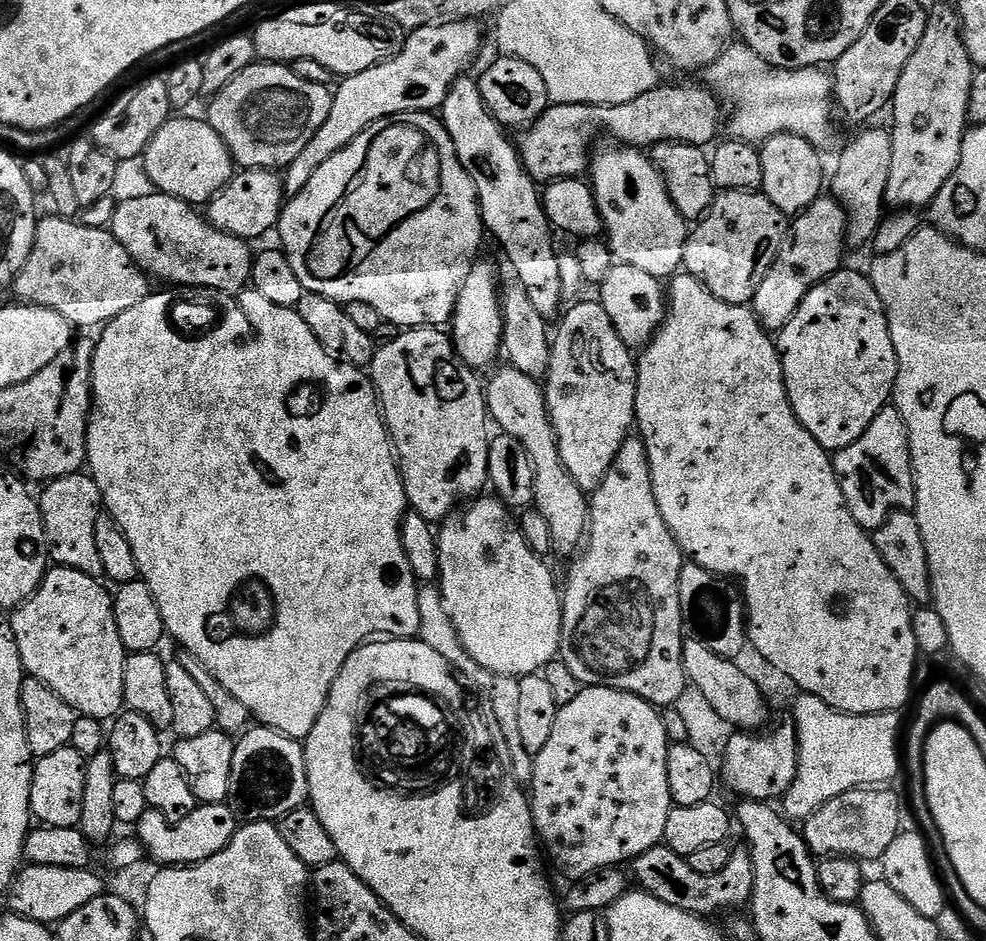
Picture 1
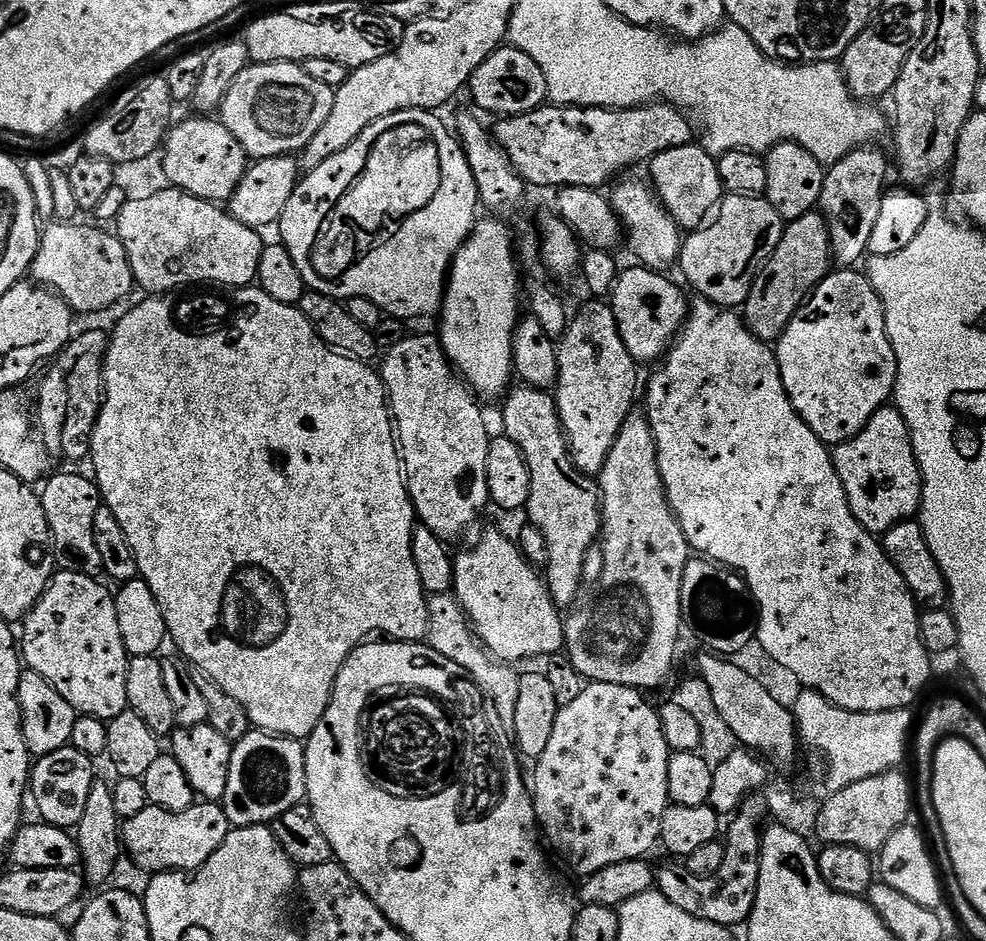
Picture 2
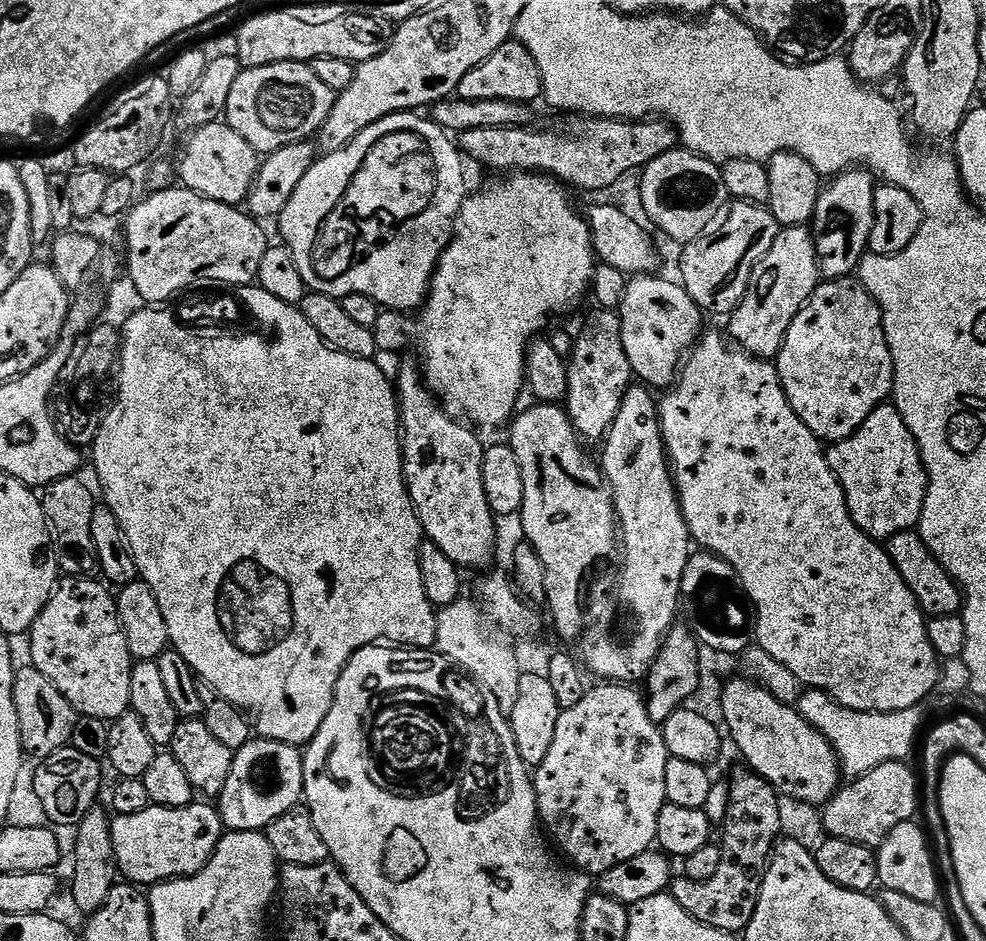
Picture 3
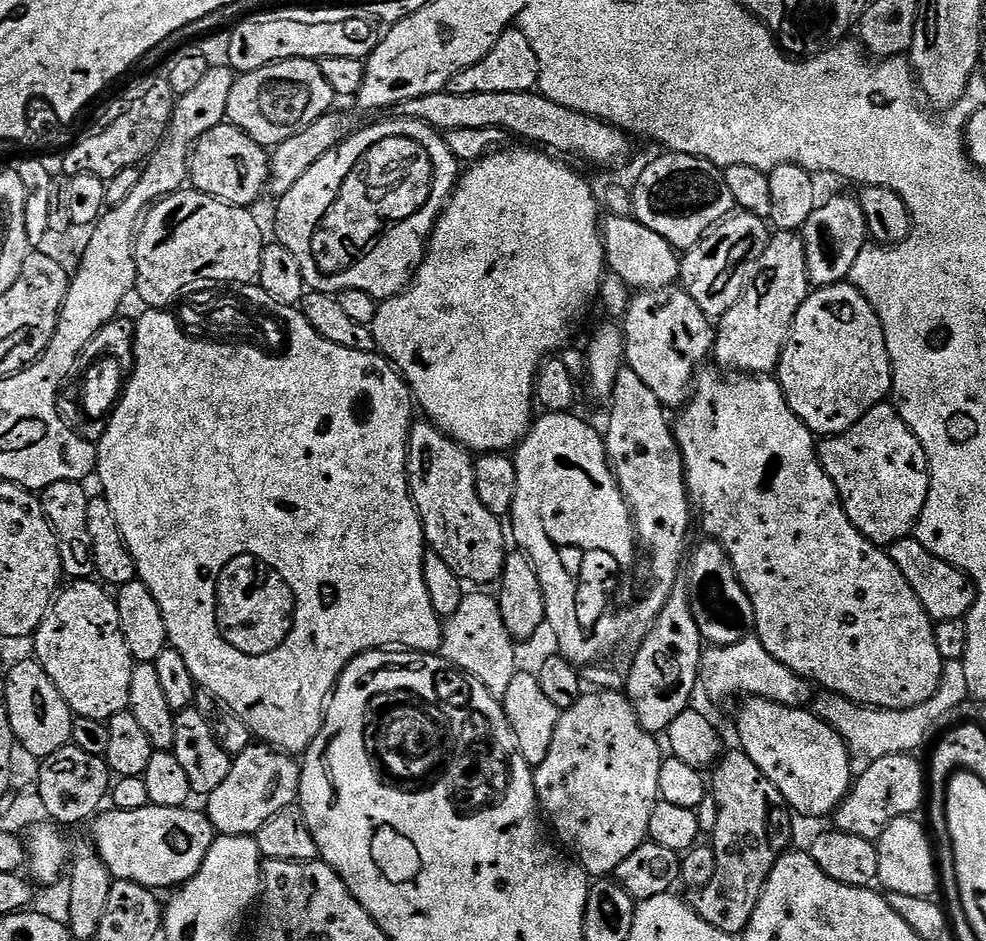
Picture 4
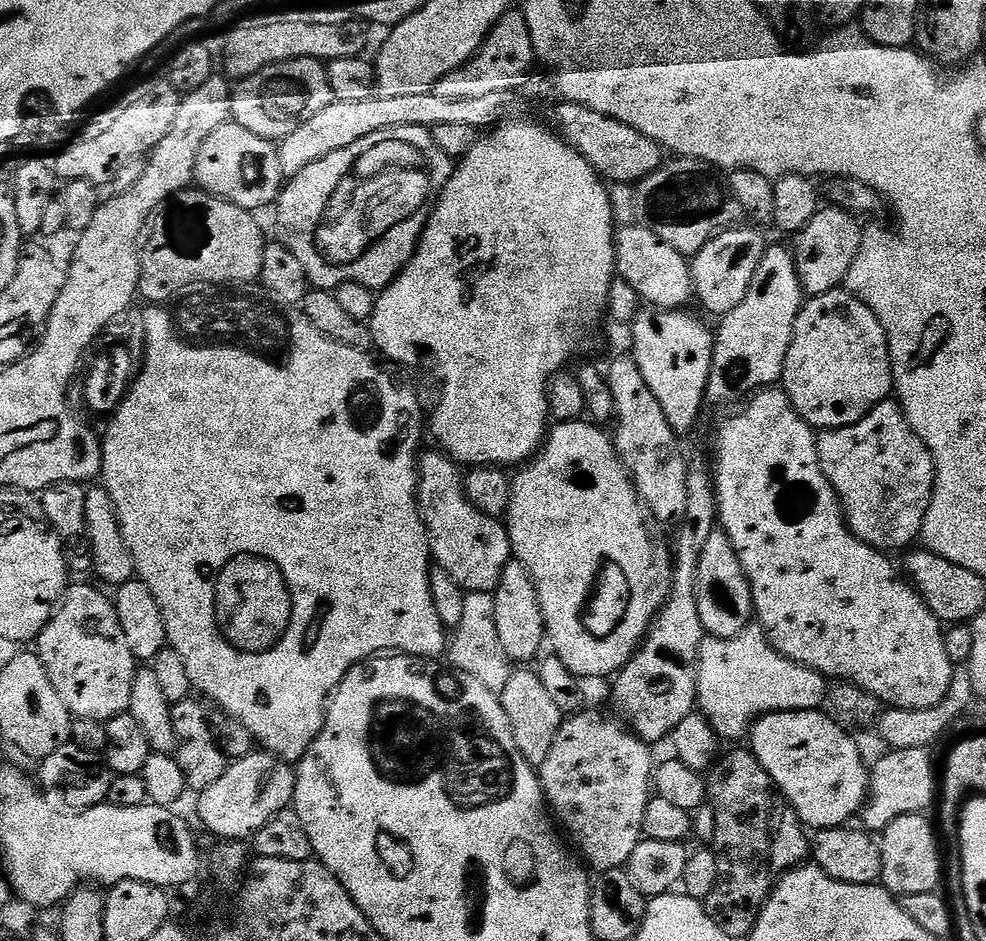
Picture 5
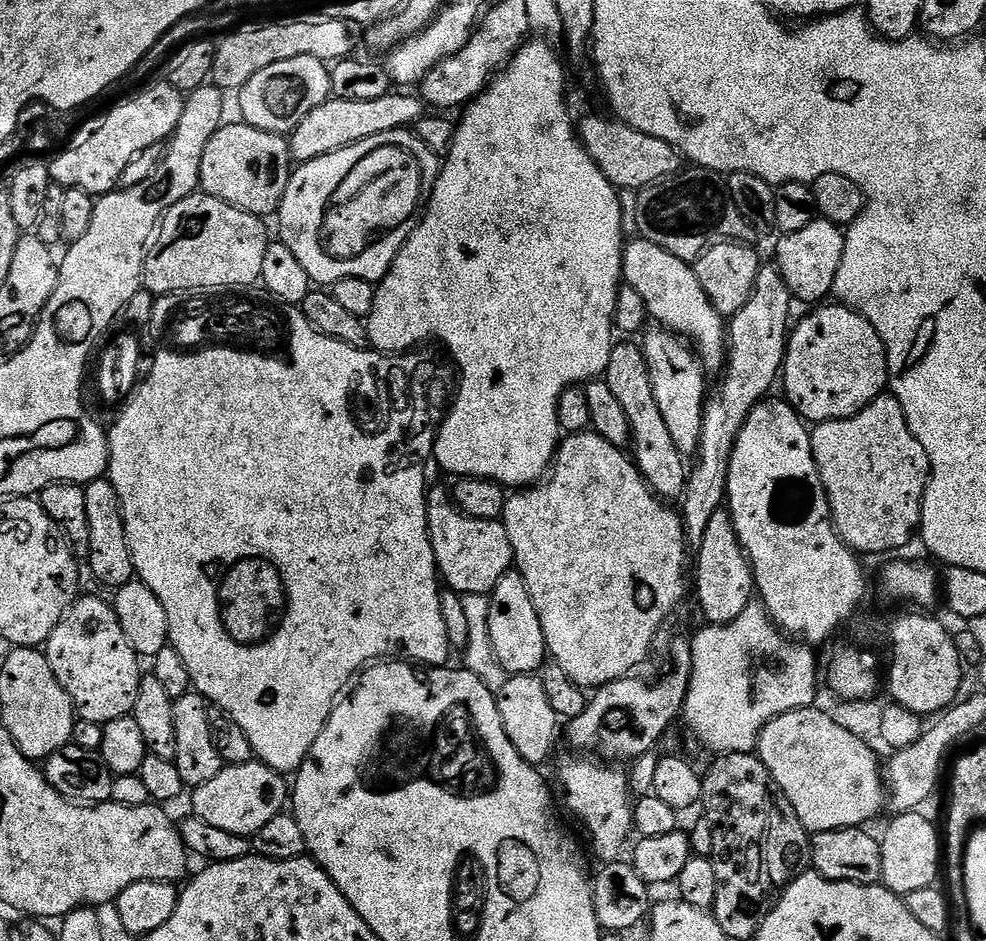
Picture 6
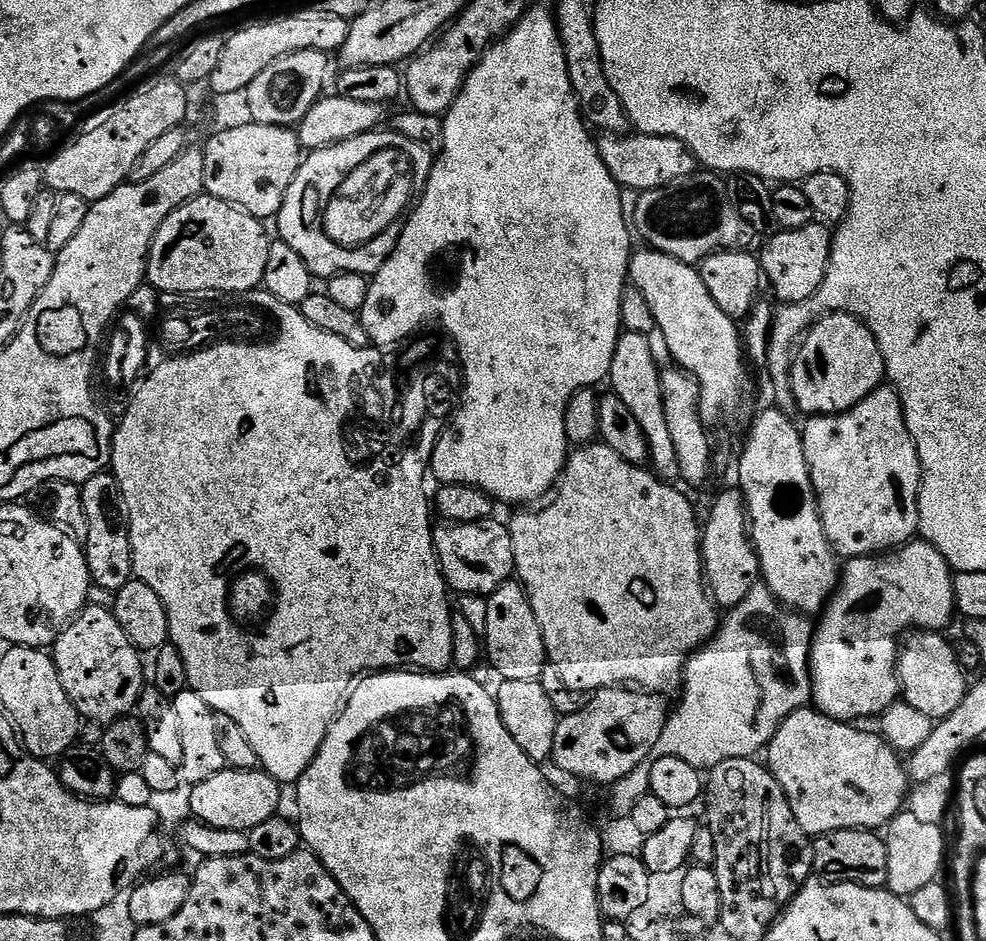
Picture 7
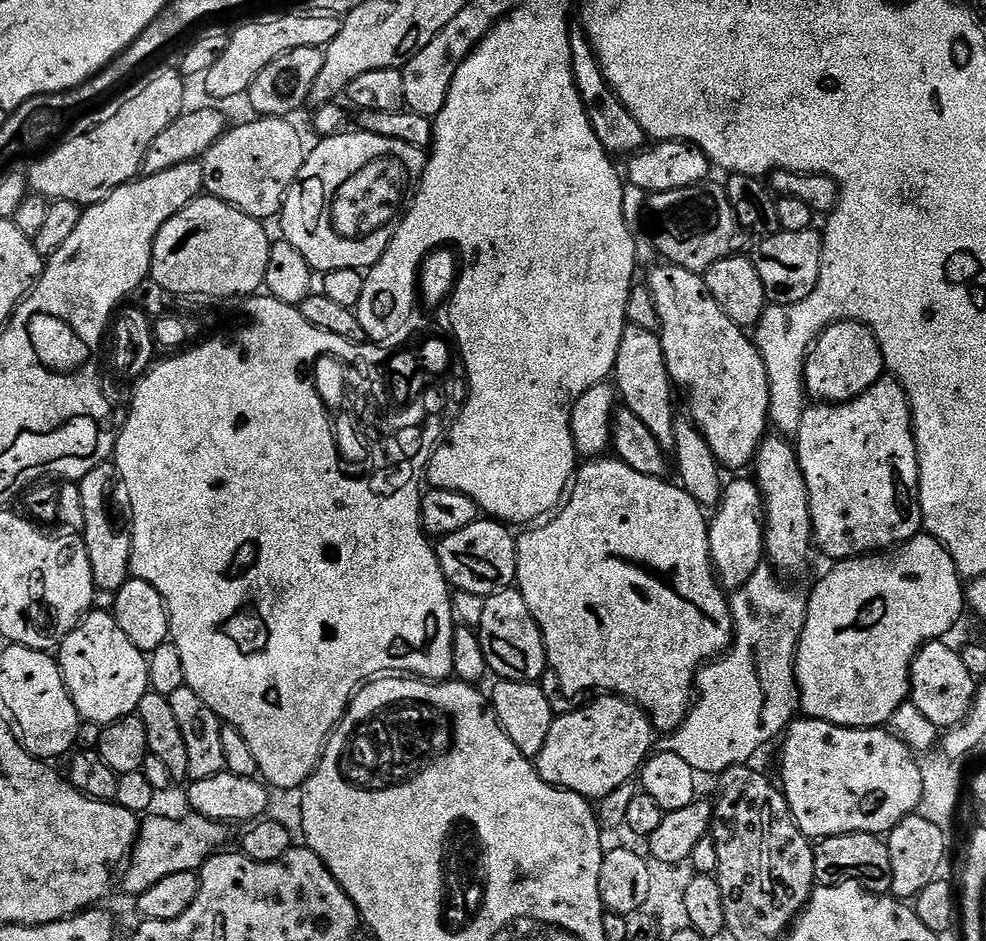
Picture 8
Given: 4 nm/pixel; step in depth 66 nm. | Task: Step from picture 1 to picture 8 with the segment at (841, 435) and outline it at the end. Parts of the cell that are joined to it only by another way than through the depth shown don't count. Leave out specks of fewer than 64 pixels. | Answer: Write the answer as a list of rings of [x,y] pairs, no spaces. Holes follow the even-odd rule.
[[[843,320],[840,324],[829,326],[808,351],[808,360],[804,364],[804,387],[813,401],[846,404],[849,400],[861,396],[866,390],[870,390],[870,386],[877,384],[885,372],[884,355],[879,342],[876,341],[876,335],[868,329],[868,325],[853,320]]]

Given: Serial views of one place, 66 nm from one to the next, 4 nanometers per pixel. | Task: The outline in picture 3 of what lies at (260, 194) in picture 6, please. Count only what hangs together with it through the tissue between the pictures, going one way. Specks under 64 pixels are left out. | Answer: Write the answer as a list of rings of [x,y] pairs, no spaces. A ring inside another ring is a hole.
[[[217,122],[215,124],[203,124],[202,127],[195,129],[191,133],[192,136],[188,140],[188,145],[184,148],[184,157],[180,160],[180,180],[179,183],[183,185],[183,187],[188,188],[191,192],[197,192],[200,196],[205,196],[206,198],[210,198],[214,202],[222,202],[223,204],[231,204],[233,206],[240,206],[247,201],[248,191],[252,189],[252,183],[254,182],[254,178],[256,177],[256,173],[260,171],[260,162],[262,159],[261,153],[258,153],[254,150],[254,146],[250,146],[250,142],[246,142],[246,138],[242,138],[242,134],[238,134],[232,127],[227,124],[227,122]]]

